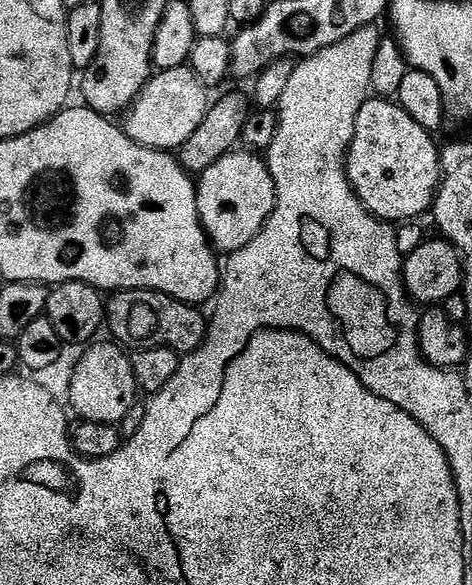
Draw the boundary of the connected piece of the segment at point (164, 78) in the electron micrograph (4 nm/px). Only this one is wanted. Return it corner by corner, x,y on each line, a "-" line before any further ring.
190,66
169,69
152,74
150,81
141,89
139,96
132,101
125,112
121,126
137,145
157,149
158,151
178,152
197,125
205,121
205,113
209,106
208,88
192,73

